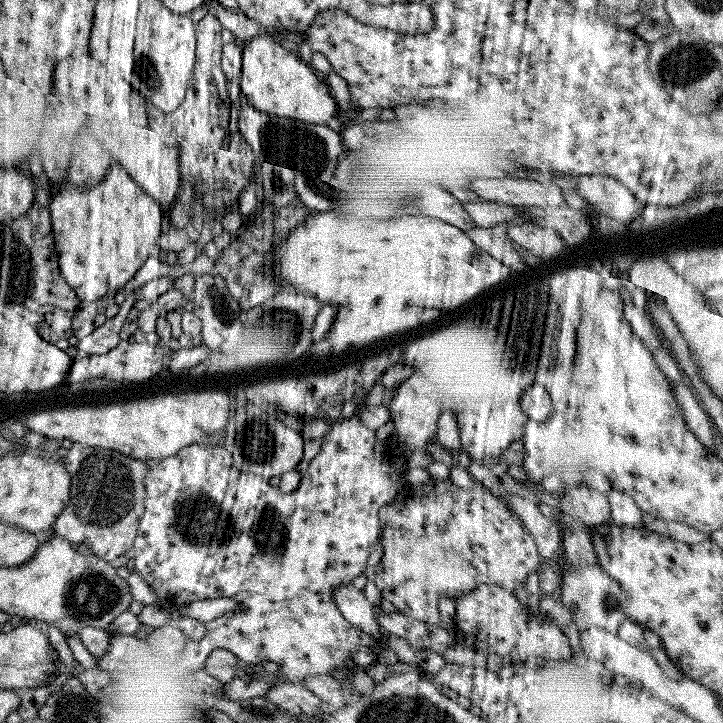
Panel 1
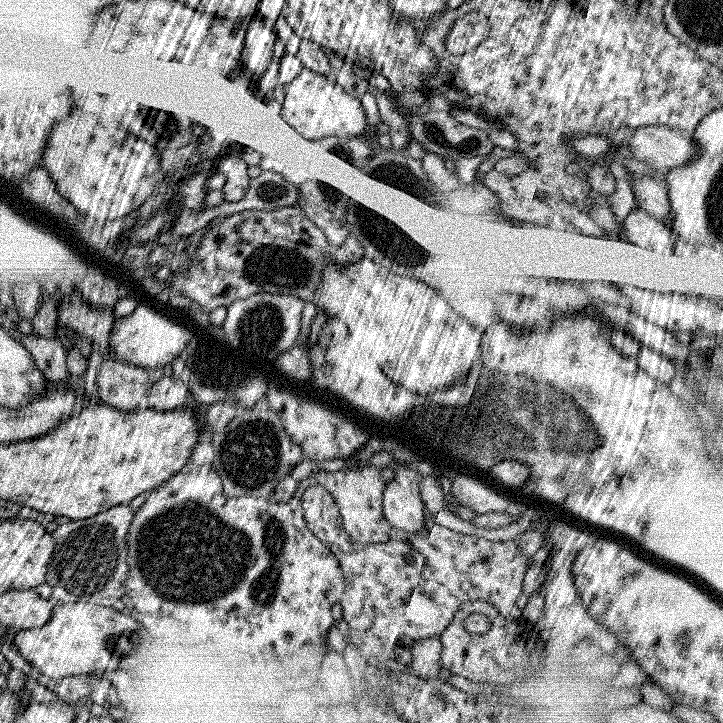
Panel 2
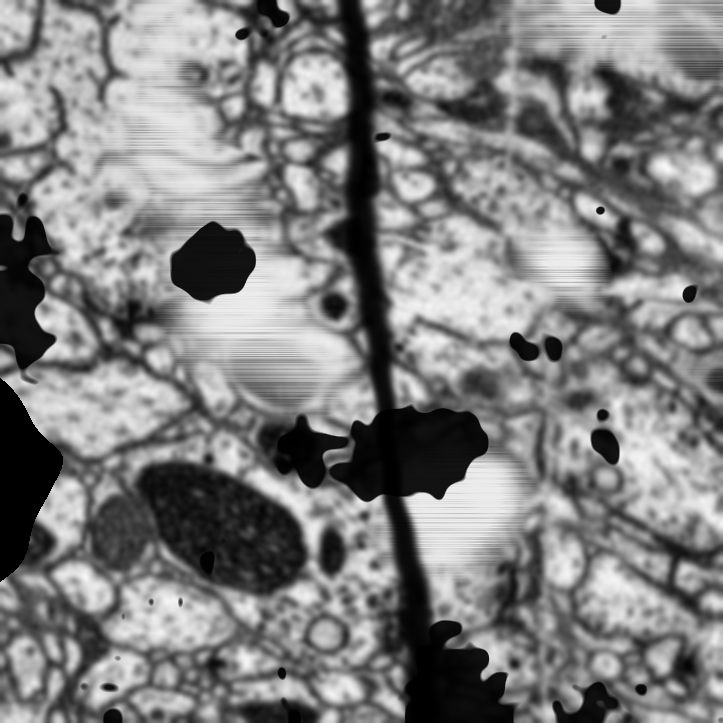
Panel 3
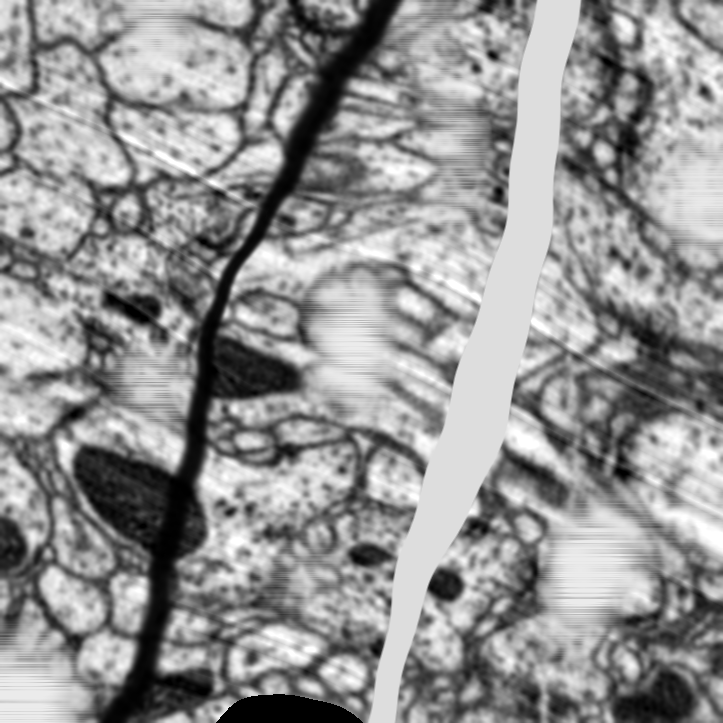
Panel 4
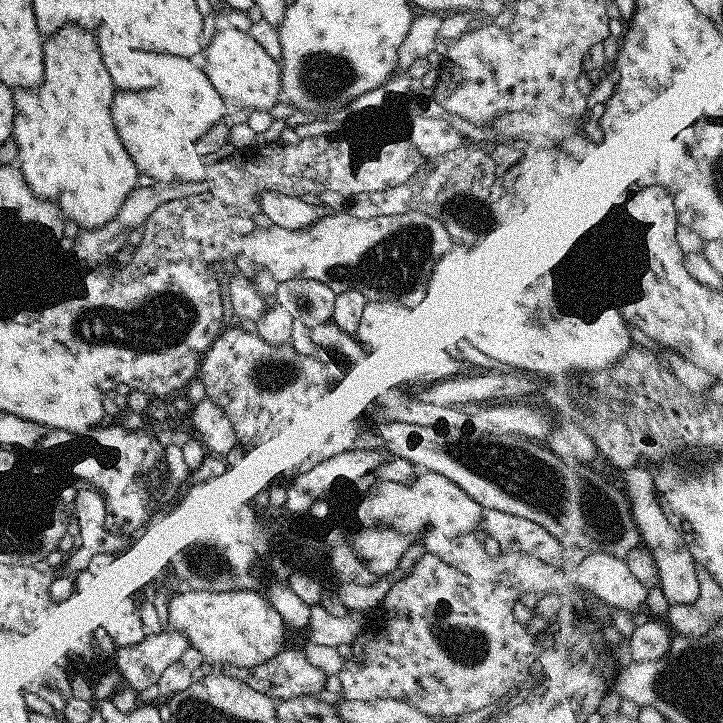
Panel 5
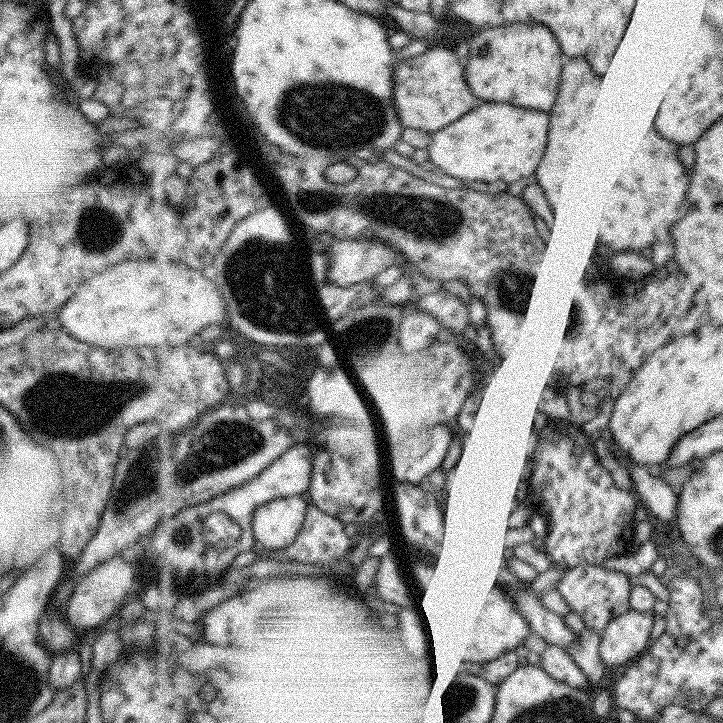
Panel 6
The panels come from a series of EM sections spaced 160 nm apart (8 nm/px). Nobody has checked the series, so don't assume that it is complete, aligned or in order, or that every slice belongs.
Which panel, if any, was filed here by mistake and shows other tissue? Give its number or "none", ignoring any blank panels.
none

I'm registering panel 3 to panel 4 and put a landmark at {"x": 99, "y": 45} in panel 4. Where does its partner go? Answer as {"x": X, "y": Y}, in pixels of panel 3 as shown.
{"x": 107, "y": 31}

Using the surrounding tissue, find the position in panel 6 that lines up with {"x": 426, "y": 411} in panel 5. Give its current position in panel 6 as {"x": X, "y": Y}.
{"x": 275, "y": 411}

